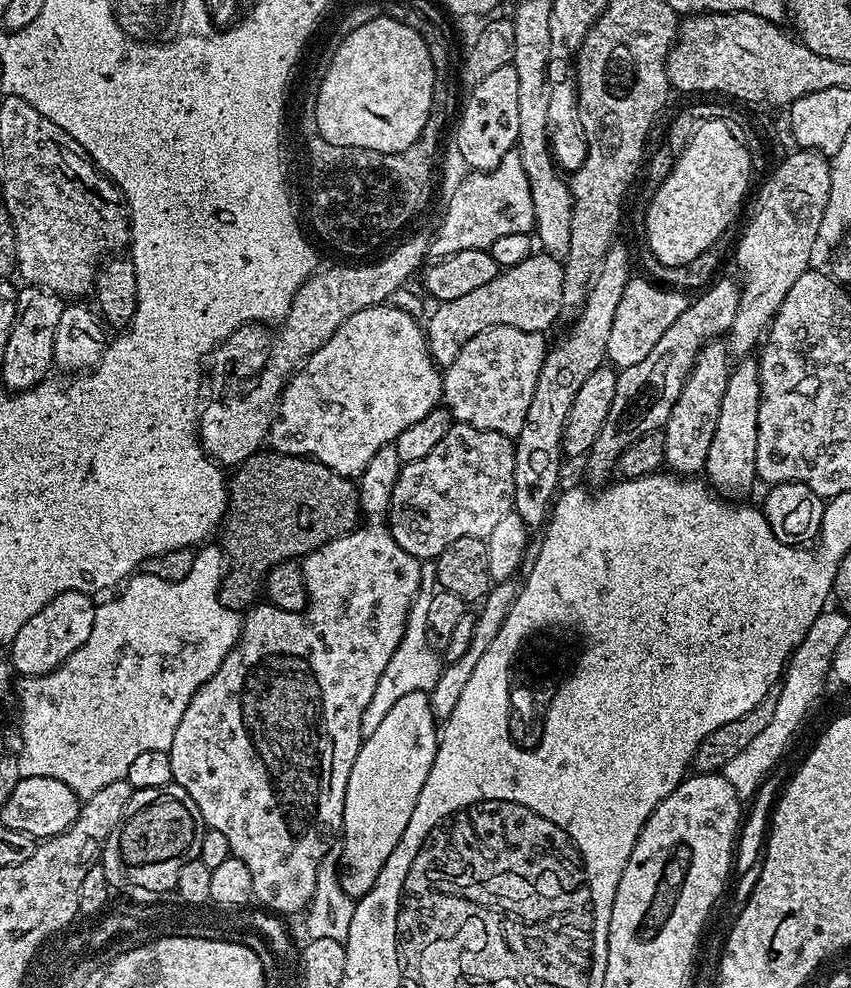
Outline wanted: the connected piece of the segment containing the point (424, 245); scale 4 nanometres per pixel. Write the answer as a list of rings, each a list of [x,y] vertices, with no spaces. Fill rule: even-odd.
[[[420,232],[409,240],[404,240],[389,256],[376,260],[373,264],[360,264],[364,262],[348,262],[345,268],[324,268],[312,273],[308,281],[294,294],[290,310],[283,320],[279,321],[280,340],[271,336],[267,327],[255,322],[244,324],[216,345],[210,354],[212,360],[212,401],[201,407],[198,412],[198,439],[201,448],[215,463],[221,466],[235,466],[250,458],[255,452],[265,447],[272,430],[274,409],[280,402],[280,393],[288,382],[288,377],[308,359],[313,356],[323,344],[358,310],[372,308],[393,299],[392,295],[411,278],[419,273],[430,256],[429,233]]]

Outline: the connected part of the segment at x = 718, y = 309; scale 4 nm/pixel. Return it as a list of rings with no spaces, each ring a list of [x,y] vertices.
[[[716,278],[693,299],[686,310],[658,338],[658,346],[642,358],[642,362],[634,362],[634,366],[619,369],[614,390],[614,406],[610,406],[610,414],[606,414],[606,422],[602,426],[602,434],[598,434],[598,442],[594,442],[592,451],[586,457],[588,472],[596,480],[607,481],[611,472],[617,471],[620,455],[632,444],[642,438],[642,434],[659,432],[670,418],[670,410],[674,402],[678,402],[678,394],[682,394],[682,386],[698,358],[701,348],[710,340],[723,337],[734,322],[734,314],[738,314],[740,286],[734,279]]]

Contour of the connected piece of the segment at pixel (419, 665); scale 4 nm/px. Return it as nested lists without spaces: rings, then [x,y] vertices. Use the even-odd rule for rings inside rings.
[[[424,594],[417,595],[412,602],[412,609],[408,611],[408,621],[404,627],[404,633],[400,639],[400,644],[394,650],[386,670],[378,678],[378,686],[374,689],[374,694],[370,697],[370,702],[362,710],[362,726],[360,727],[361,737],[374,734],[381,723],[382,718],[386,718],[390,706],[398,702],[398,698],[403,698],[405,694],[414,694],[415,692],[428,692],[438,682],[442,671],[442,656],[439,651],[436,652],[428,645],[430,633],[428,630],[428,619],[426,610],[428,609],[428,596]]]

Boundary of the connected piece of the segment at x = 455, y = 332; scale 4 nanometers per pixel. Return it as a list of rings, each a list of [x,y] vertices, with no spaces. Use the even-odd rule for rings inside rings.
[[[543,250],[533,251],[531,256],[527,256],[522,262],[514,266],[503,269],[486,286],[475,288],[471,294],[466,294],[462,298],[450,298],[439,301],[435,305],[428,324],[426,320],[426,335],[428,338],[428,352],[432,355],[432,361],[437,366],[447,366],[458,358],[458,350],[470,342],[478,334],[482,334],[491,328],[498,326],[514,326],[518,330],[527,332],[547,333],[548,327],[559,318],[562,313],[562,278],[564,277],[564,265],[555,255]]]

